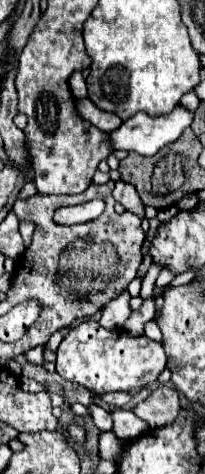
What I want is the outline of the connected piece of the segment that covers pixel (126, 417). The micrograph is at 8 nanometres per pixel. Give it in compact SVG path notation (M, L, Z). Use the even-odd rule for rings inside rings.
M121 410L121 416L111 418L113 418L113 434L117 438L135 438L149 430L149 426L143 420L139 420L131 410Z

